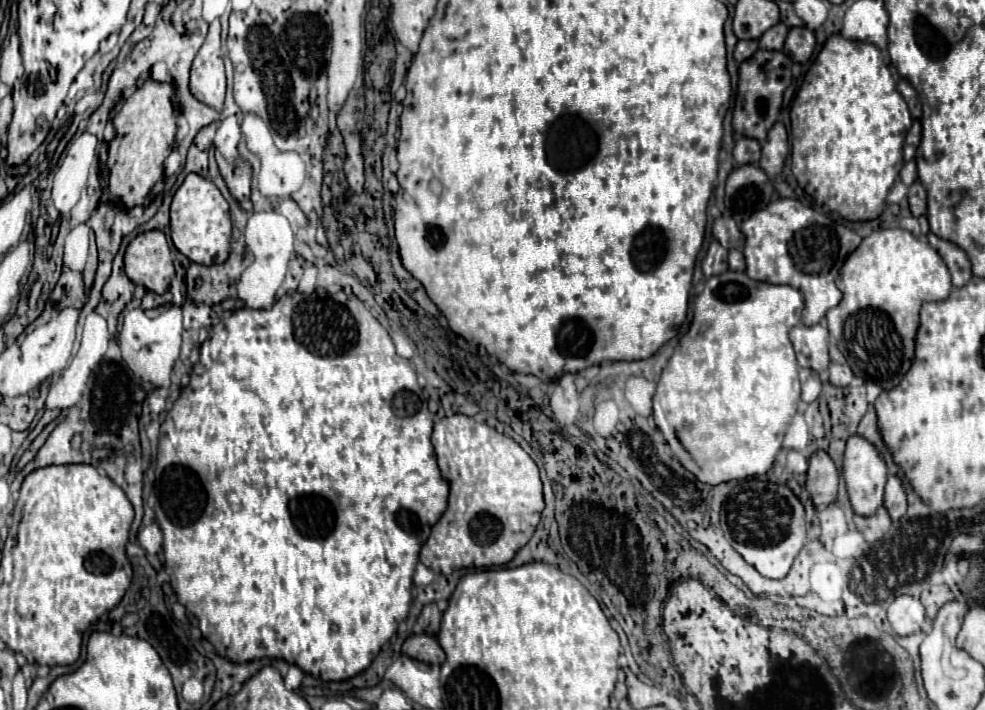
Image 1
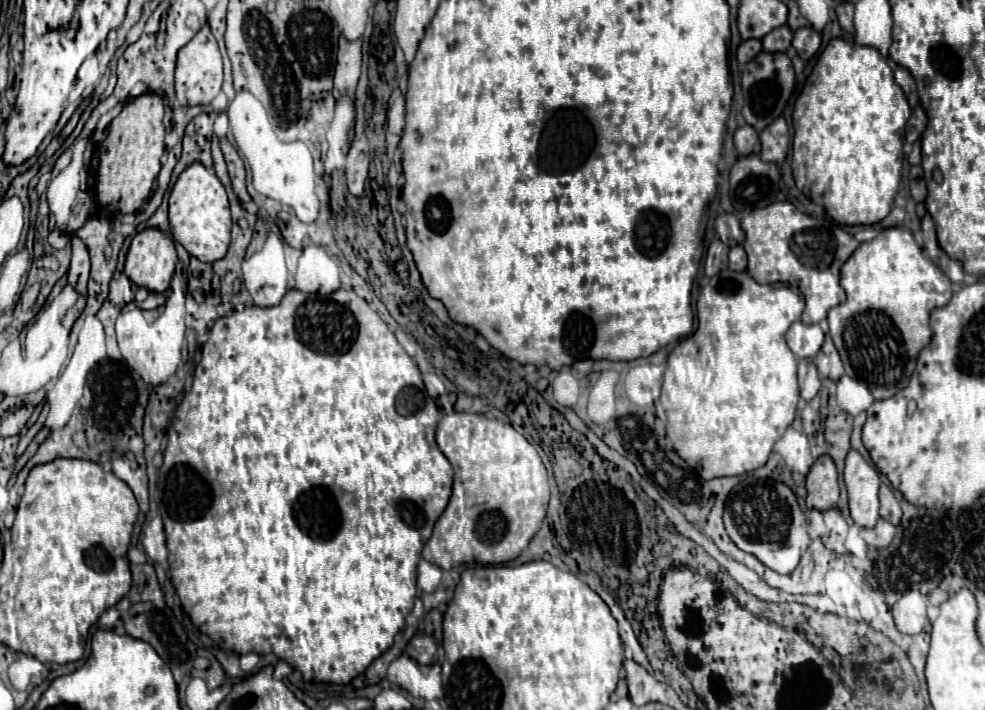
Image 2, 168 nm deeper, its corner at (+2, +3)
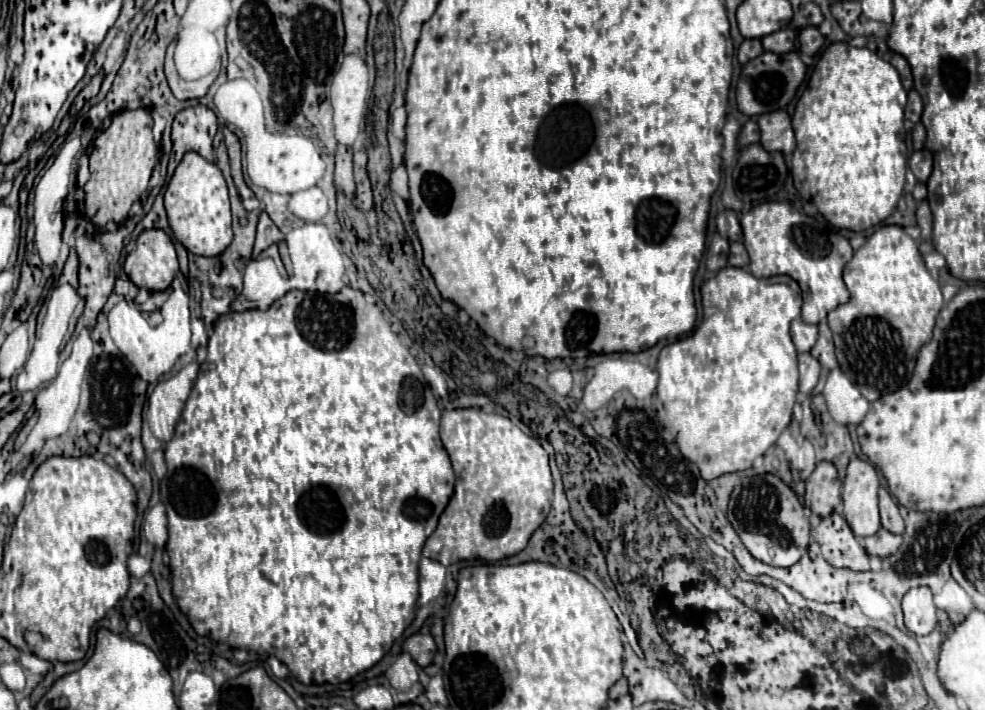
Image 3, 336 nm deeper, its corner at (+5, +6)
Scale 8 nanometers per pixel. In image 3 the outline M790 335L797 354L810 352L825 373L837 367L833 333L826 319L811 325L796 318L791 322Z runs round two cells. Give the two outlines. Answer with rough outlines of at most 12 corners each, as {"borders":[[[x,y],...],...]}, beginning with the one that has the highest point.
{"borders":[[[796,318],[790,335],[797,354],[807,353],[818,340],[817,325]],[[827,320],[817,324],[819,337],[810,354],[825,373],[837,367],[833,333]]]}

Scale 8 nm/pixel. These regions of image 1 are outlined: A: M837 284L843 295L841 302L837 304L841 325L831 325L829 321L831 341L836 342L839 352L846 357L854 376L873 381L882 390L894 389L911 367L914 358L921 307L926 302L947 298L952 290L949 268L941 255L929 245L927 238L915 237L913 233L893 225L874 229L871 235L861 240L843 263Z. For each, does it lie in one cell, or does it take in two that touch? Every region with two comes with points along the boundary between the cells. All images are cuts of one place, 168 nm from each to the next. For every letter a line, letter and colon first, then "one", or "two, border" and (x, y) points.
A: one

